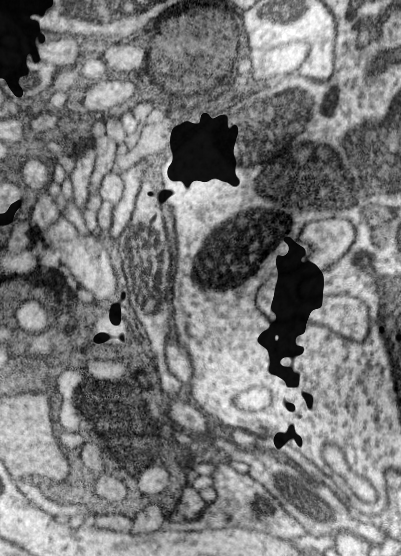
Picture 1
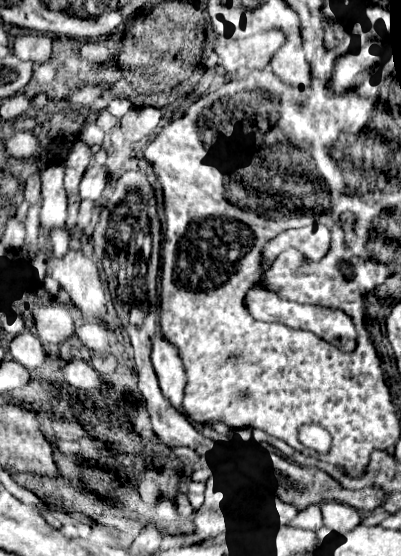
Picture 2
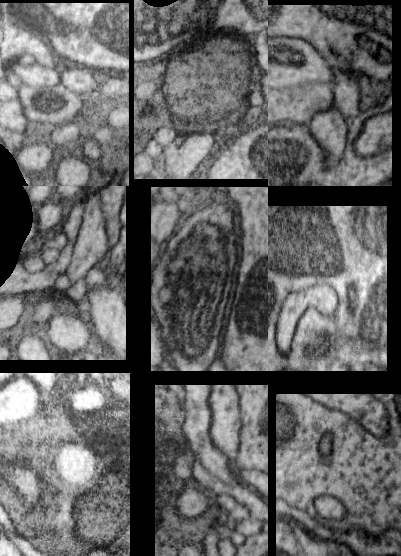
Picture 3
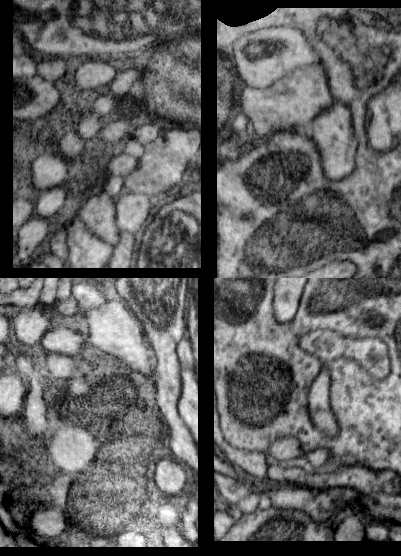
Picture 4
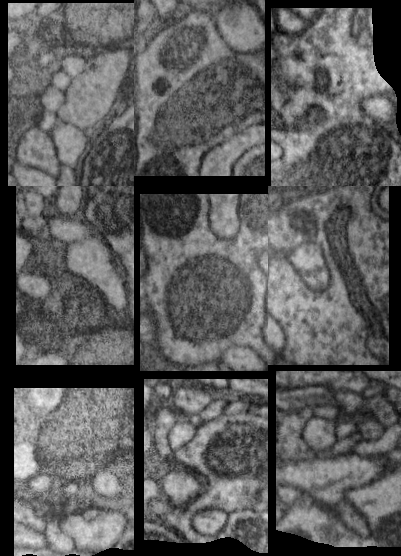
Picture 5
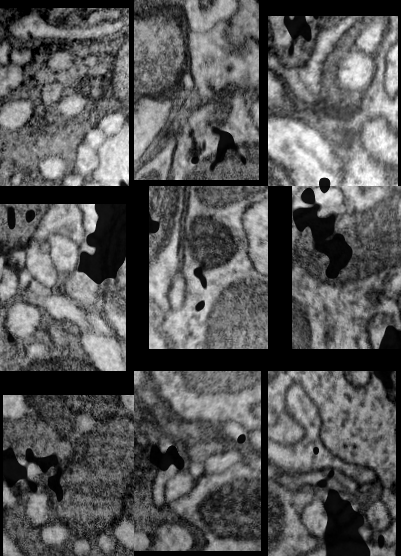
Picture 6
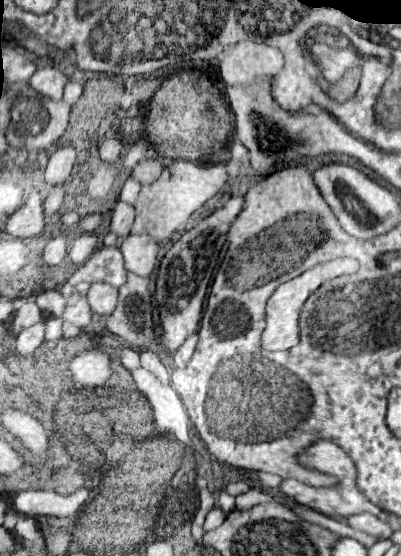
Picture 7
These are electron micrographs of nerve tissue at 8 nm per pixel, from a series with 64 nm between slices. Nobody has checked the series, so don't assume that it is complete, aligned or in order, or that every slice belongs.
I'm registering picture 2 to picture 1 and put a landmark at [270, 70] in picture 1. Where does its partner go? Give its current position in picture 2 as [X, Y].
[240, 58]

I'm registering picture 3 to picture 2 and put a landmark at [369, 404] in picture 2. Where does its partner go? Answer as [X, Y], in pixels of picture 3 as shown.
[392, 482]

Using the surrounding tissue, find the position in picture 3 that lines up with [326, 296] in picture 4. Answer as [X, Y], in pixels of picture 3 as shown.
[313, 346]

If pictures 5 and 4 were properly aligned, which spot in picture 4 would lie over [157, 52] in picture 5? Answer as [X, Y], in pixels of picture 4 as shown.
[249, 176]

